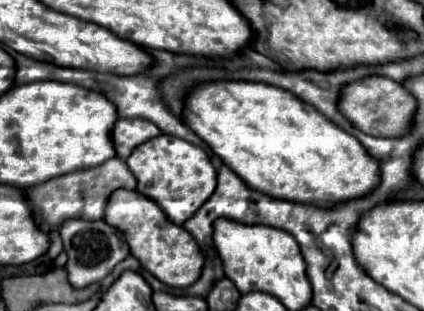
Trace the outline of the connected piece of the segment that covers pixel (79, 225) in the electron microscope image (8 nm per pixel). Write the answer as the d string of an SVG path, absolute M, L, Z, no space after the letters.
M68 220L62 226L62 242L64 242L64 252L68 254L68 280L74 288L86 288L92 282L104 280L112 268L122 262L128 254L130 248L126 240L120 236L120 232L102 220L98 222L88 222L88 220Z

